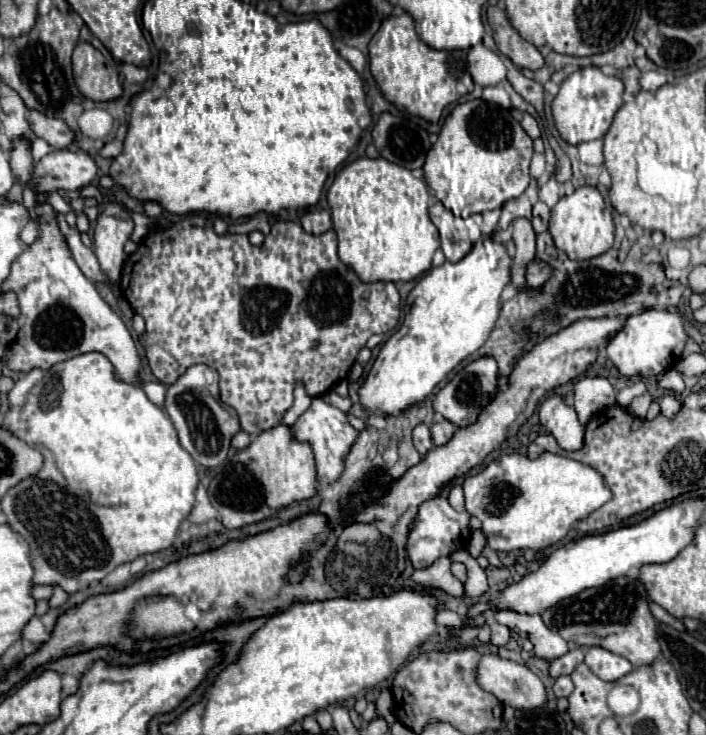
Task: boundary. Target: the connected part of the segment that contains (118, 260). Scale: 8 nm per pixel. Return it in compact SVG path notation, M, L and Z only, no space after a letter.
M112 202L112 210L106 210L98 216L96 228L94 228L94 252L102 266L102 270L118 282L122 262L126 258L124 244L134 228L132 216L126 210L120 210L116 202Z

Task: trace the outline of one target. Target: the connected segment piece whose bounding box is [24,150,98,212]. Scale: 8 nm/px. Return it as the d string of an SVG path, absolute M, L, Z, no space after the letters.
M54 150L36 162L34 168L34 188L24 190L24 206L32 212L36 206L34 196L38 192L56 190L80 190L88 186L98 172L94 158L86 152Z

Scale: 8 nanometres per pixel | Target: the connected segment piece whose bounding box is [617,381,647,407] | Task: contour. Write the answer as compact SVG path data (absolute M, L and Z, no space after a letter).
M637 382L629 387L624 388L617 395L617 404L626 407L630 402L647 390L646 385L643 382Z

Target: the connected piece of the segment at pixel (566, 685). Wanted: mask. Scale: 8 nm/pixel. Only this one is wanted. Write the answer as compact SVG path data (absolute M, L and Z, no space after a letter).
M560 676L554 680L554 694L560 698L560 696L568 696L572 690L574 690L574 684L570 680L570 676Z

